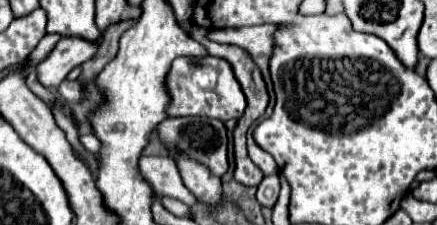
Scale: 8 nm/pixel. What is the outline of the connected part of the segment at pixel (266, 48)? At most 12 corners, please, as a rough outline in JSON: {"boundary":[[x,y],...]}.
{"boundary":[[280,25],[214,29],[212,41],[242,45],[268,77]]}

